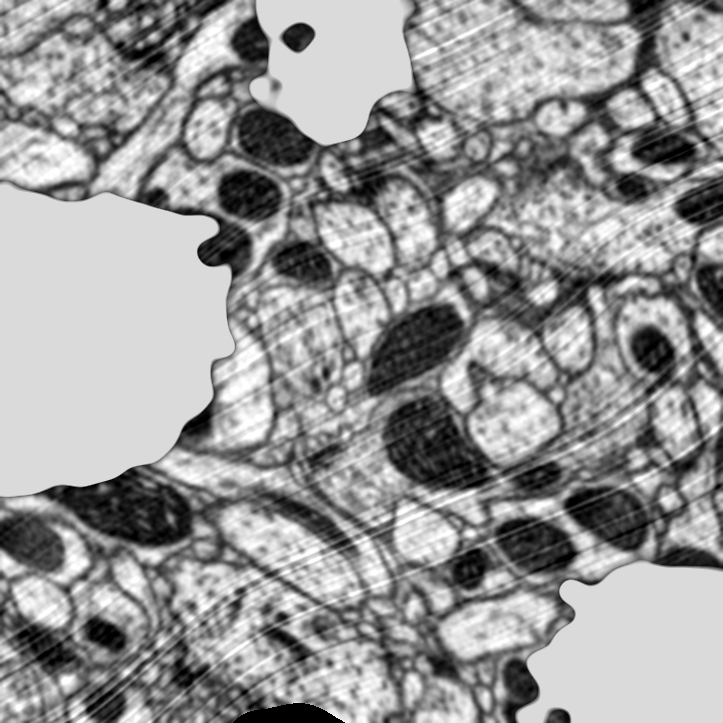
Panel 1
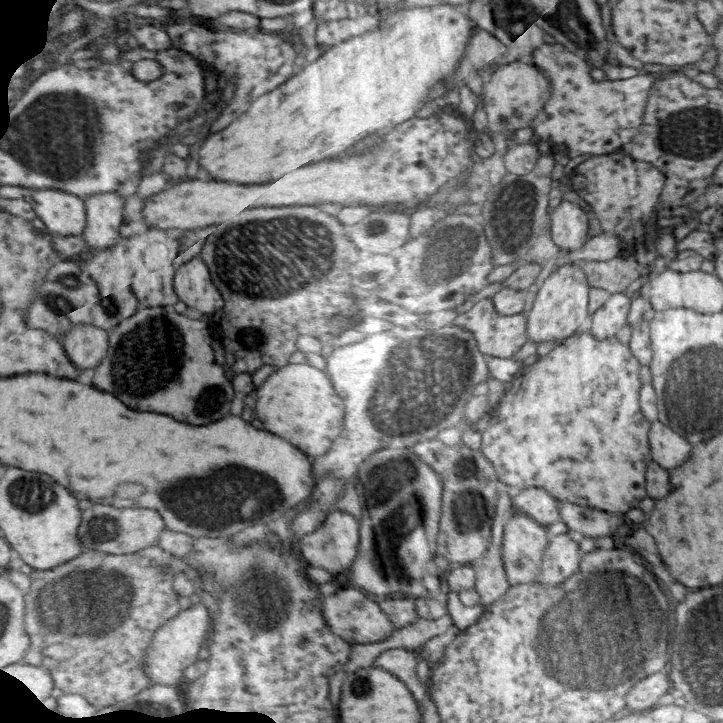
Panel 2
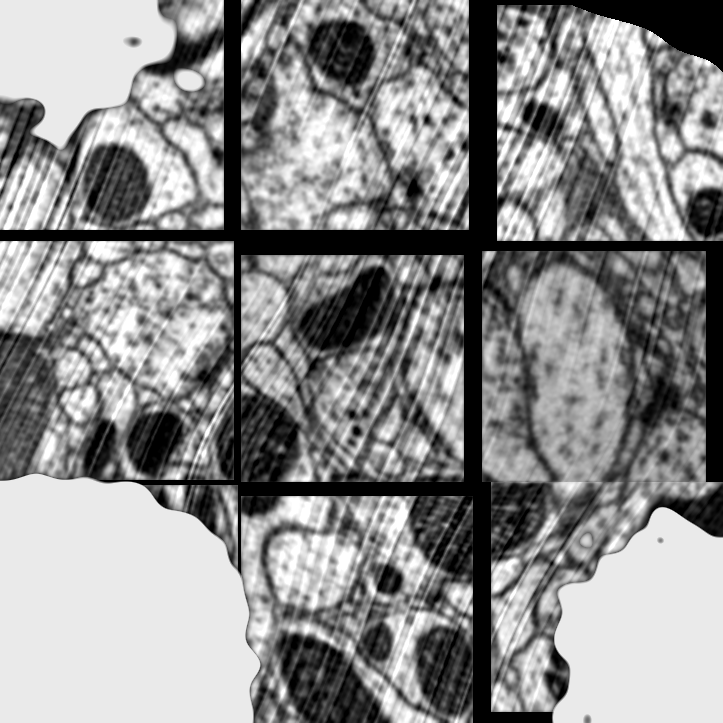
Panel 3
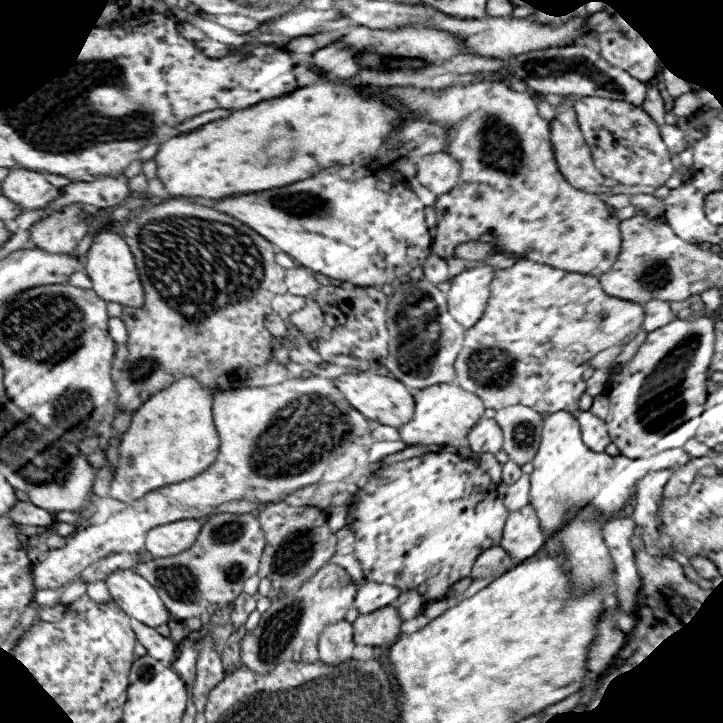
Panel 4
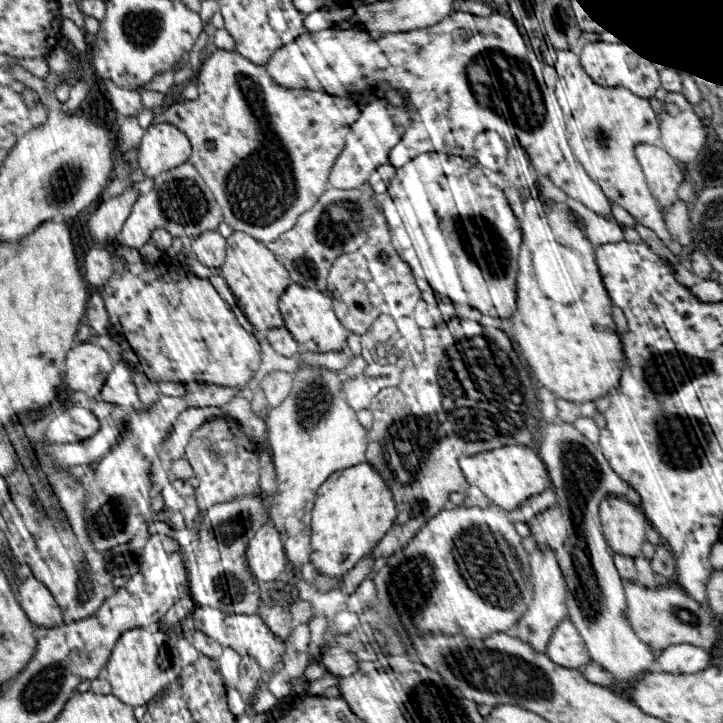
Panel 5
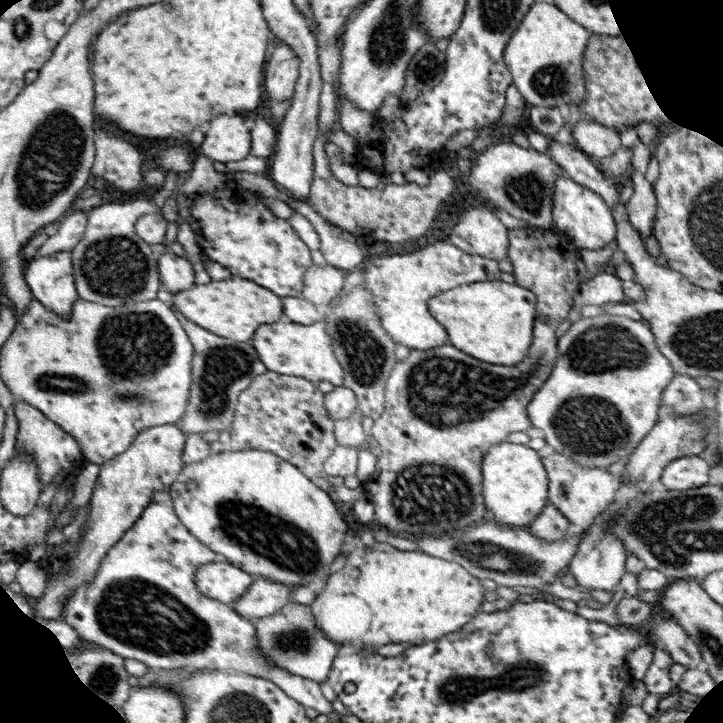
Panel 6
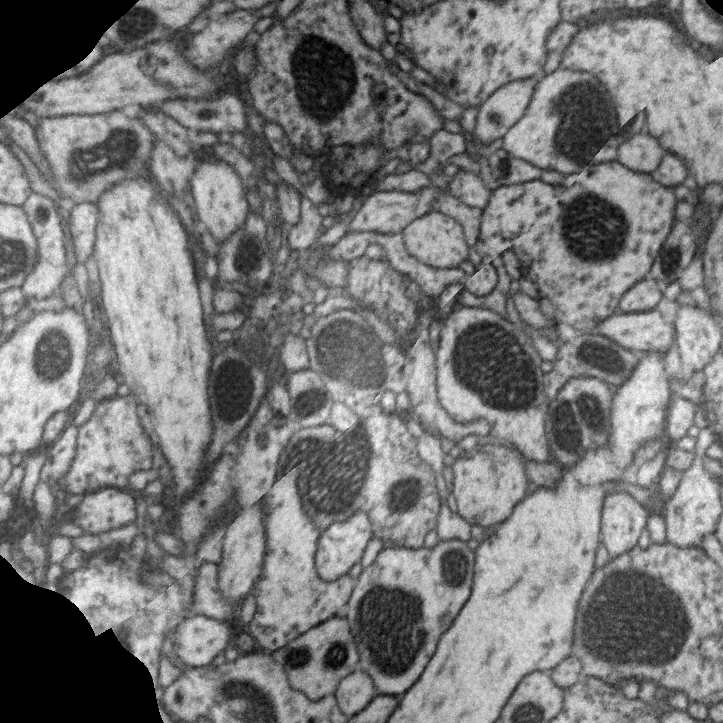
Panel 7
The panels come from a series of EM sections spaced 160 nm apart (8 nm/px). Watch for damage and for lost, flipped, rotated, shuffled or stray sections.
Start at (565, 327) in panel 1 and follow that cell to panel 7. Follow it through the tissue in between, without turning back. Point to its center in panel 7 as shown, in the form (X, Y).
(623, 516)

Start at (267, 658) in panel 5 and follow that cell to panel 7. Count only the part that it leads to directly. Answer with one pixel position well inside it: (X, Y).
(694, 509)

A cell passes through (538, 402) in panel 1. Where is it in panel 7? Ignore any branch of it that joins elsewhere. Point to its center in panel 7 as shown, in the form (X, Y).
(487, 487)

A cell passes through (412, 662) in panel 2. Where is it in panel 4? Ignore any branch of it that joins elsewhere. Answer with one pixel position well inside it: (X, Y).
(160, 647)

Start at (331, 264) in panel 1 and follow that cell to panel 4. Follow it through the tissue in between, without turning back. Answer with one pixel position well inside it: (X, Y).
(424, 333)

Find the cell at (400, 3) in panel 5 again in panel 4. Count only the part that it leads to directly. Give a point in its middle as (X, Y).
(575, 162)

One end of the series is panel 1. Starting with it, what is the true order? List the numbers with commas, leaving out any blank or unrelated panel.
1, 6, 5, 4, 3, 2, 7

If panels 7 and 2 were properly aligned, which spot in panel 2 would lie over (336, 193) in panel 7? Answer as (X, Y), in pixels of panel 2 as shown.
(581, 185)

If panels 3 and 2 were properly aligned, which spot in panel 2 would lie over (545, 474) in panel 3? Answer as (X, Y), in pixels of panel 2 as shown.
(236, 190)

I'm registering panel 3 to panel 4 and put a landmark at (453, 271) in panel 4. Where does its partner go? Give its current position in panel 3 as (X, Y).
(400, 221)

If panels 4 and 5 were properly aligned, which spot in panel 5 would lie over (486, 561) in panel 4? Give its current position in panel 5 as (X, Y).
(95, 274)

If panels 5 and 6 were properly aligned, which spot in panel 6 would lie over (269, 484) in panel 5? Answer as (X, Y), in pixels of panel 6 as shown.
(416, 246)

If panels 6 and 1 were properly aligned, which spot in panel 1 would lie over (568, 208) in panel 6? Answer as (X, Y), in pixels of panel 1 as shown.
(664, 390)

